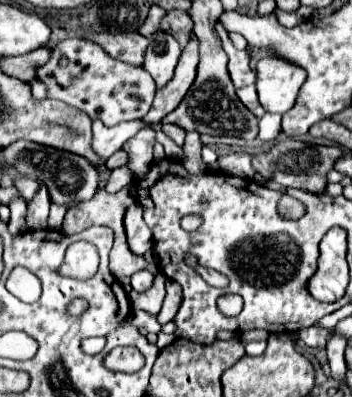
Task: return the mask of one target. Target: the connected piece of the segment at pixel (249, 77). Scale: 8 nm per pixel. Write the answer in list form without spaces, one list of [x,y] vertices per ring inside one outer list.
[[[216,22],[216,34],[220,36],[220,40],[222,40],[222,48],[224,48],[224,52],[228,54],[228,72],[230,72],[230,78],[232,78],[232,82],[234,82],[234,86],[236,88],[242,88],[242,86],[246,86],[246,84],[254,84],[254,80],[256,80],[256,74],[254,74],[254,70],[250,68],[250,58],[248,58],[248,52],[238,52],[236,48],[234,48],[234,44],[232,44],[232,40],[228,38],[228,32],[226,32],[226,28],[222,26],[222,22]]]

